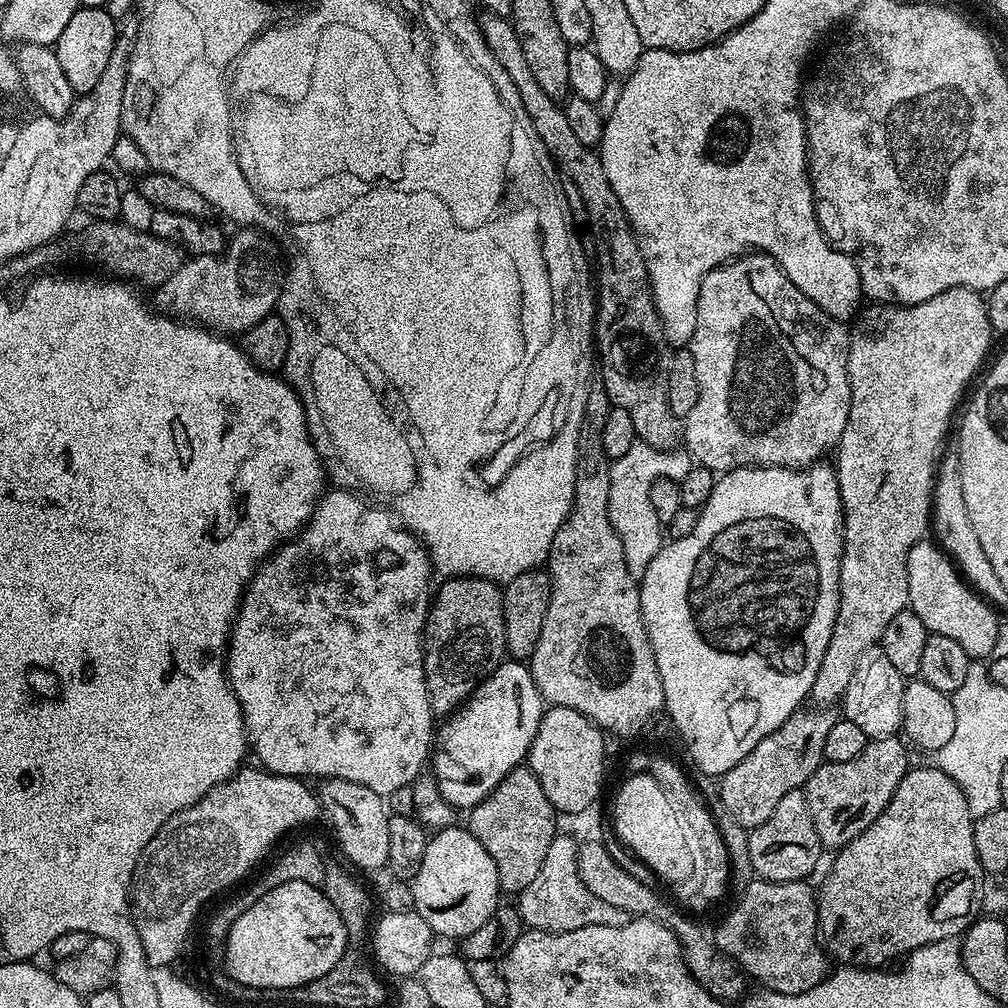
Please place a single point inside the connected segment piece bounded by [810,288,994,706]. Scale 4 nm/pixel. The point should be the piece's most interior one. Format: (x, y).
(908, 364)

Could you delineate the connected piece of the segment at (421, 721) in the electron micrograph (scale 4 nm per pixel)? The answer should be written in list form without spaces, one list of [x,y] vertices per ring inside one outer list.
[[[343,490],[325,491],[298,535],[281,543],[259,565],[256,575],[244,590],[240,610],[232,622],[226,649],[226,671],[228,684],[240,703],[251,755],[253,752],[267,771],[297,778],[320,776],[324,780],[344,779],[369,787],[385,798],[391,797],[399,788],[409,787],[425,771],[434,748],[434,717],[424,673],[424,622],[428,619],[430,607],[428,579],[431,576],[434,576],[434,569],[428,553],[418,548],[417,543],[409,540],[404,533],[396,532],[388,524],[387,516],[380,506],[361,498],[357,493]]]

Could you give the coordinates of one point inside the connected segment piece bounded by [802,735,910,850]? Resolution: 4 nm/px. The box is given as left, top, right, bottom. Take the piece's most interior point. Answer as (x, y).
(844, 798)

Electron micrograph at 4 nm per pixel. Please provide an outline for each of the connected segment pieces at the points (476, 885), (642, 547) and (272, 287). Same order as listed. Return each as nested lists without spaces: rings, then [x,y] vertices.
[[[464,826],[441,828],[429,839],[418,874],[410,883],[414,911],[426,918],[437,937],[463,938],[474,934],[474,930],[496,912],[502,899],[494,858],[482,850],[482,842],[478,842]]]
[[[637,442],[634,446],[630,446],[630,450],[626,450],[626,454],[622,454],[622,458],[611,461],[608,513],[610,522],[622,542],[622,554],[626,558],[626,566],[630,574],[637,578],[646,574],[646,566],[654,562],[654,554],[658,554],[662,547],[662,539],[660,540],[662,525],[658,514],[654,514],[652,508],[644,505],[646,486],[653,484],[655,480],[679,482],[682,478],[686,478],[686,474],[690,474],[690,470],[694,467],[694,461],[687,451],[676,451]]]
[[[247,226],[231,233],[226,251],[218,256],[192,256],[154,289],[155,311],[181,322],[195,322],[217,334],[243,334],[262,318],[277,311],[284,288],[285,270],[280,269],[280,252],[267,231]]]

